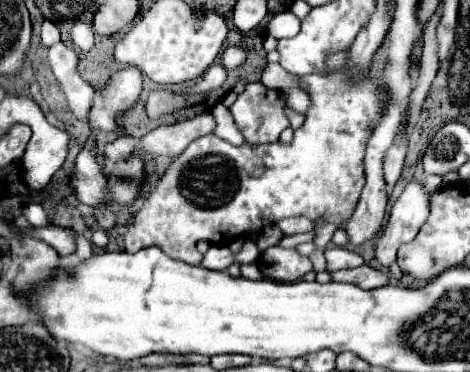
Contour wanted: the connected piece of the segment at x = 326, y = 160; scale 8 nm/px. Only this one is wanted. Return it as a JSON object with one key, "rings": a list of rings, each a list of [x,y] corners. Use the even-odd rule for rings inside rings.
{"rings":[[[310,74],[298,78],[298,86],[308,92],[308,96],[312,98],[312,106],[308,108],[306,122],[298,130],[294,130],[294,138],[290,144],[282,144],[278,140],[274,144],[260,146],[232,146],[230,142],[214,134],[206,134],[190,142],[190,146],[166,168],[164,176],[150,192],[146,204],[136,212],[134,220],[130,222],[124,236],[126,252],[134,254],[142,248],[158,246],[170,258],[198,266],[203,258],[196,248],[198,240],[228,246],[238,236],[252,232],[260,234],[266,226],[294,216],[306,216],[312,222],[324,220],[332,224],[344,224],[348,216],[352,216],[364,188],[362,160],[366,152],[366,142],[372,134],[374,122],[380,118],[380,110],[384,104],[382,88],[374,86],[368,76],[360,82],[352,82],[348,74]]]}

